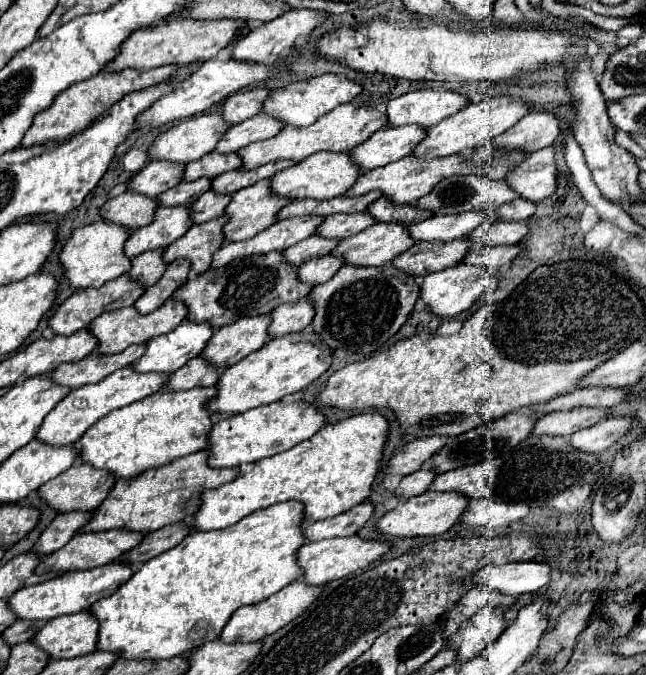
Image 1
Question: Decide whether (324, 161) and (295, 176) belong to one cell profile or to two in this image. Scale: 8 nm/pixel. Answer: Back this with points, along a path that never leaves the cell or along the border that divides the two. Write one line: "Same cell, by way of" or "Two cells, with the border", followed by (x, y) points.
Same cell, by way of (313, 173)

